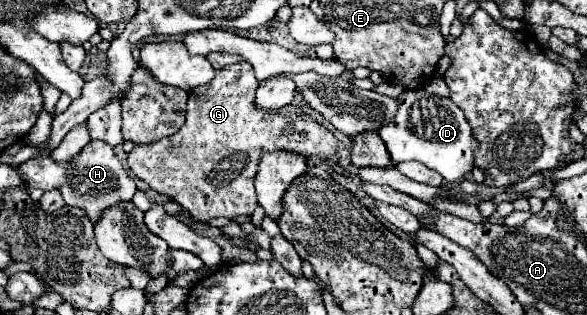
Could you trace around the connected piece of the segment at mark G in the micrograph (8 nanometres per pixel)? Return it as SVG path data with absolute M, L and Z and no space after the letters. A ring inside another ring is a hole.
M239 62L217 70L209 84L203 84L189 94L187 120L183 128L149 146L135 146L129 152L129 168L153 190L167 194L191 212L195 220L209 222L213 218L251 216L257 208L253 178L263 152L291 150L303 158L329 160L339 152L339 140L313 116L297 104L281 110L257 110L253 94L259 80L253 66Z

